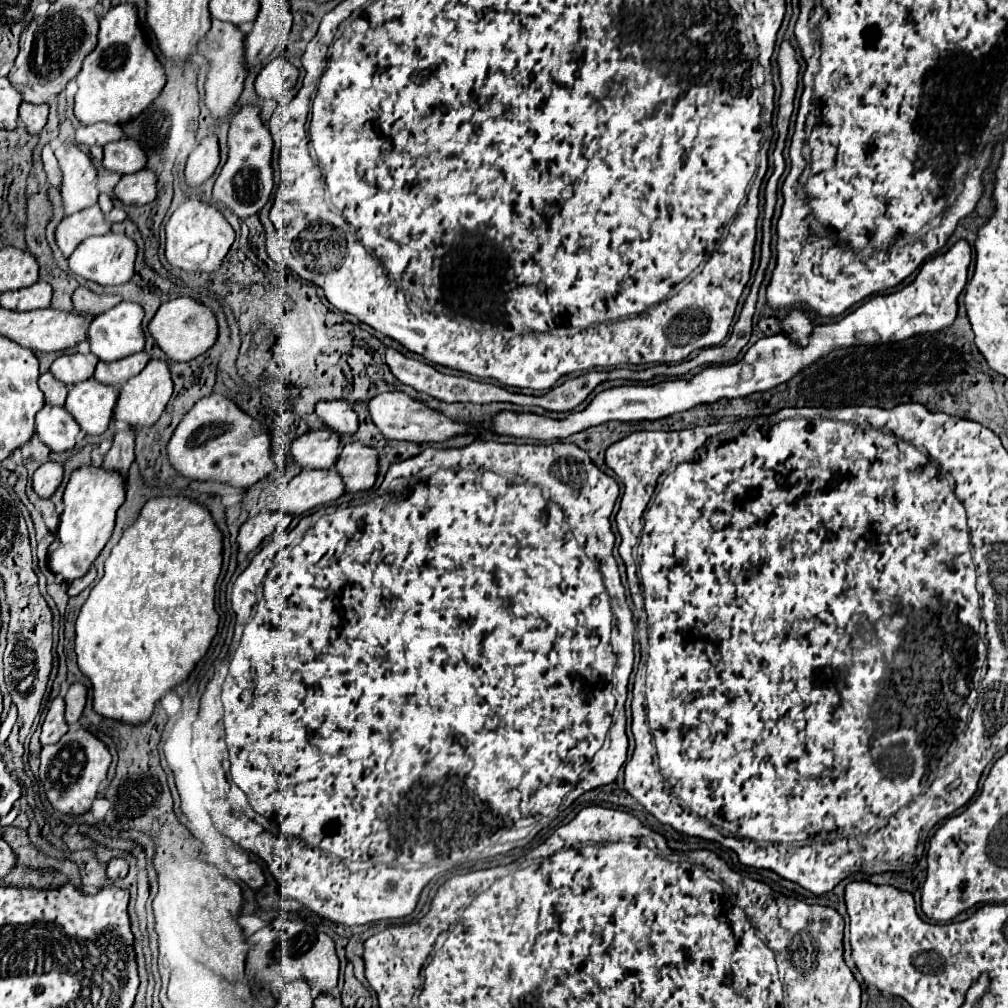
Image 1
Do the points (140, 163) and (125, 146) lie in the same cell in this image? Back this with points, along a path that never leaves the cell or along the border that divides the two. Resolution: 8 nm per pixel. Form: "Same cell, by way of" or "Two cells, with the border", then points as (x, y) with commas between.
Same cell, by way of (134, 155)

